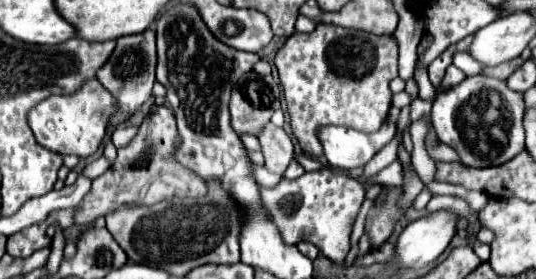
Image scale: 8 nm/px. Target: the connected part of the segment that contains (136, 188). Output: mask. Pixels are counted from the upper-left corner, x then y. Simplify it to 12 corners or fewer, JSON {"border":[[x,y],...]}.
{"border":[[155,104],[79,204],[93,224],[121,206],[199,198],[175,160],[175,114]]}

